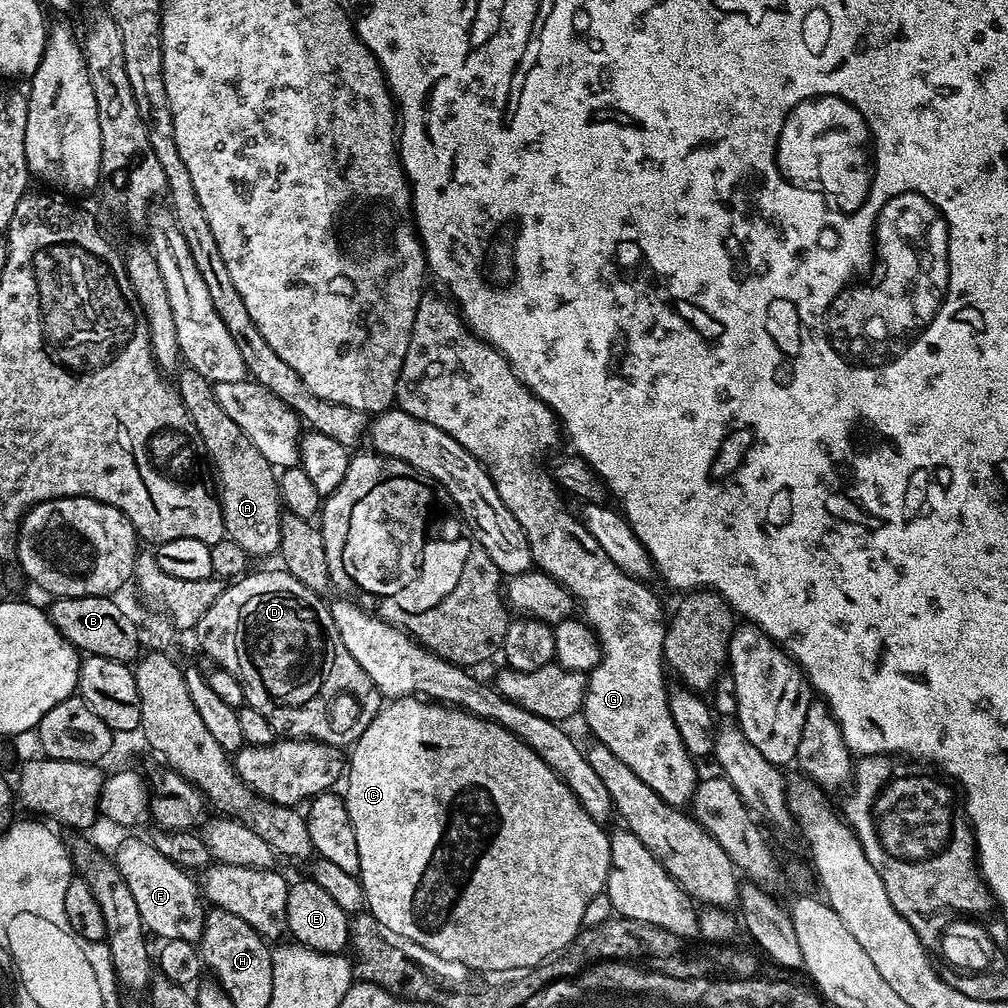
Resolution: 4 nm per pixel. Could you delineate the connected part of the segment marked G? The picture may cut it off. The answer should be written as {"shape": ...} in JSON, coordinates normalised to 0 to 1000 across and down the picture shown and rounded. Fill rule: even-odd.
{"shape":[[[422,292],[417,296],[417,303],[415,304],[415,312],[411,315],[411,327],[407,331],[407,343],[403,347],[403,355],[399,359],[399,367],[397,374],[393,380],[393,392],[391,394],[395,405],[405,412],[409,412],[413,416],[418,416],[419,419],[425,419],[428,423],[433,423],[435,426],[441,428],[446,435],[450,435],[458,441],[470,455],[479,460],[490,478],[490,482],[494,486],[494,494],[498,494],[498,498],[502,498],[502,506],[506,506],[506,510],[510,510],[510,514],[514,514],[514,522],[518,522],[518,526],[522,530],[522,534],[526,538],[526,546],[528,547],[529,561],[535,566],[541,567],[544,571],[552,575],[553,578],[560,580],[568,592],[573,596],[573,603],[579,606],[578,614],[581,616],[584,623],[591,628],[592,635],[595,636],[595,641],[598,647],[594,659],[587,664],[583,671],[583,687],[579,689],[579,701],[577,703],[577,714],[583,717],[583,722],[588,726],[590,737],[601,740],[601,744],[606,744],[608,748],[613,748],[613,752],[617,752],[617,756],[621,756],[621,760],[625,760],[625,764],[629,764],[629,768],[633,768],[633,772],[637,772],[637,776],[641,776],[641,780],[645,780],[645,784],[649,784],[655,789],[663,798],[667,798],[673,803],[678,803],[680,800],[686,799],[688,790],[690,789],[690,779],[692,777],[692,769],[690,770],[691,755],[681,744],[681,740],[677,736],[677,728],[673,728],[673,720],[669,720],[669,712],[665,708],[665,700],[663,699],[663,688],[665,686],[664,680],[659,680],[659,667],[661,671],[661,660],[657,654],[659,650],[659,628],[661,626],[661,607],[655,604],[655,595],[642,582],[642,578],[630,575],[627,571],[622,571],[616,563],[609,562],[609,558],[601,550],[601,546],[597,546],[597,542],[593,542],[593,538],[589,536],[589,530],[585,530],[585,526],[581,526],[579,518],[576,513],[569,507],[563,508],[563,504],[560,501],[561,493],[558,491],[557,485],[554,483],[543,467],[536,465],[536,459],[540,456],[540,451],[551,442],[555,437],[558,437],[558,422],[553,417],[552,412],[548,410],[548,405],[542,399],[534,396],[521,381],[512,373],[512,369],[508,365],[508,360],[497,351],[493,345],[489,345],[483,337],[472,332],[467,325],[462,323],[462,318],[456,313],[451,301],[447,297],[441,296],[439,298],[437,294],[428,294]]]}

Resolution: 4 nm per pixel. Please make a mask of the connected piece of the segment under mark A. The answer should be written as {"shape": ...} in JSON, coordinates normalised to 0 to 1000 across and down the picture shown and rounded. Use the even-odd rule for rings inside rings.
{"shape":[[[183,363],[174,370],[173,380],[196,427],[201,447],[208,457],[221,506],[223,531],[236,538],[249,553],[275,549],[278,543],[280,511],[275,465],[264,458],[264,454],[260,454],[256,442],[252,442],[252,438],[248,438],[248,435],[240,431],[240,426],[220,408],[220,403],[216,403],[209,377],[200,375],[196,367]]]}

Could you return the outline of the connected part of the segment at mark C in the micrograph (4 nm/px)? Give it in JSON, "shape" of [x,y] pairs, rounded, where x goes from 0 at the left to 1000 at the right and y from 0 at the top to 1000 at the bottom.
{"shape":[[[400,690],[397,694],[385,694],[378,701],[377,707],[371,712],[371,716],[367,716],[367,720],[363,720],[363,724],[359,724],[359,728],[353,733],[353,737],[348,739],[347,746],[349,746],[349,754],[347,750],[343,758],[345,786],[342,785],[340,787],[341,799],[345,802],[347,815],[351,819],[351,831],[355,835],[355,855],[357,856],[355,872],[358,880],[361,882],[361,895],[364,904],[368,905],[371,911],[375,911],[375,915],[382,917],[386,923],[391,923],[391,927],[400,927],[401,930],[423,938],[424,944],[435,946],[438,953],[447,954],[452,958],[459,958],[469,965],[472,963],[508,964],[504,966],[512,966],[517,962],[531,960],[532,957],[539,956],[540,953],[546,952],[549,948],[559,944],[575,928],[579,921],[581,899],[585,899],[585,893],[592,889],[593,886],[600,884],[603,875],[603,864],[607,861],[605,829],[602,824],[599,826],[600,822],[589,812],[585,812],[585,808],[581,808],[581,804],[575,799],[571,789],[563,783],[562,776],[557,770],[549,762],[542,760],[542,756],[538,756],[538,752],[534,752],[534,748],[530,748],[530,744],[526,740],[522,740],[522,736],[518,736],[510,728],[506,728],[506,724],[502,724],[485,714],[467,710],[465,706],[460,706],[456,702],[426,696],[412,690]]]}

